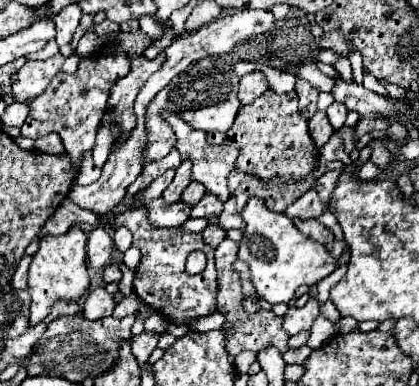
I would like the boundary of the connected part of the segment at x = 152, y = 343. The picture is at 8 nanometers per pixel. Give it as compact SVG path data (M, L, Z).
M141 332L139 336L133 336L131 338L131 352L133 352L133 356L139 360L139 364L143 364L143 362L147 362L147 358L149 358L149 354L155 350L155 346L157 346L157 336L153 336L153 334L145 334L145 332Z

